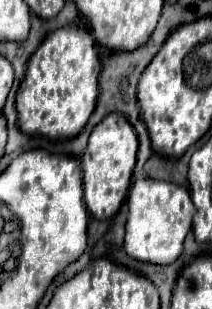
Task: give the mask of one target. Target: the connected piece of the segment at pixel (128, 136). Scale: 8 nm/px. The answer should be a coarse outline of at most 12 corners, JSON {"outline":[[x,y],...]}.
{"outline":[[106,115],[82,155],[86,207],[116,215],[126,199],[138,137]]}

